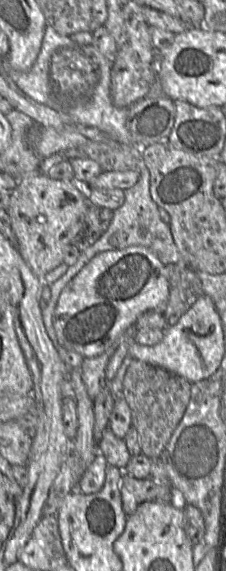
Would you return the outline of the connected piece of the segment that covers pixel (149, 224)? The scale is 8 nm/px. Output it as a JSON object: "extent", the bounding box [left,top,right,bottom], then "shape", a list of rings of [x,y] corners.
{"extent":[43,161,185,369],"shape":[[[142,161],[140,163],[138,181],[135,185],[123,191],[125,196],[124,203],[118,209],[113,211],[112,221],[105,233],[94,244],[81,252],[81,255],[76,263],[69,266],[64,275],[51,284],[51,298],[49,299],[46,308],[43,310],[43,321],[49,338],[68,369],[80,369],[84,357],[79,353],[69,350],[59,344],[54,328],[54,310],[66,285],[96,254],[105,251],[125,249],[131,246],[143,246],[151,250],[165,265],[172,265],[175,263],[185,264],[176,247],[169,224],[161,220],[159,215],[159,207],[151,197],[150,174]]]}

